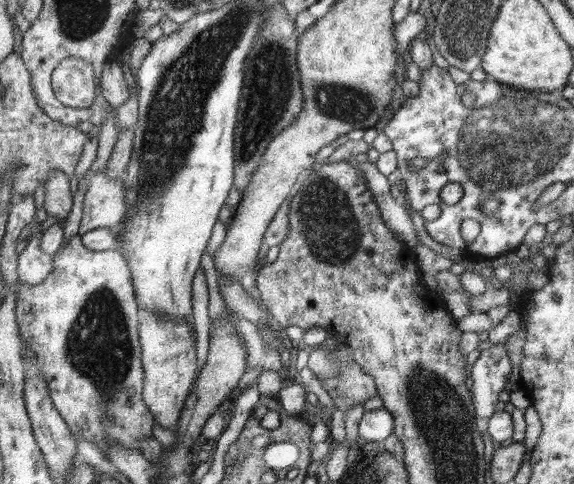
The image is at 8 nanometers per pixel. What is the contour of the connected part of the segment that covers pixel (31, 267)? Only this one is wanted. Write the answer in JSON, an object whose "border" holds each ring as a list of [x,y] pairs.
{"border":[[[35,219],[35,221],[38,225],[27,237],[31,236],[29,243],[27,243],[23,252],[17,256],[19,282],[31,287],[43,283],[49,277],[51,271],[53,271],[53,255],[47,255],[41,251],[40,240],[42,233],[39,233],[39,230],[41,230],[42,224],[38,222],[38,219]]]}

